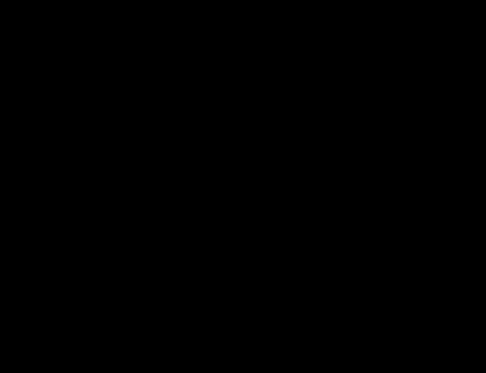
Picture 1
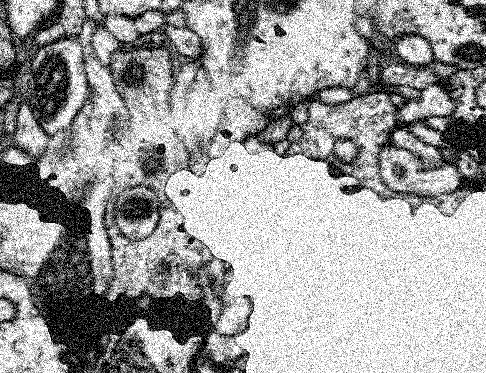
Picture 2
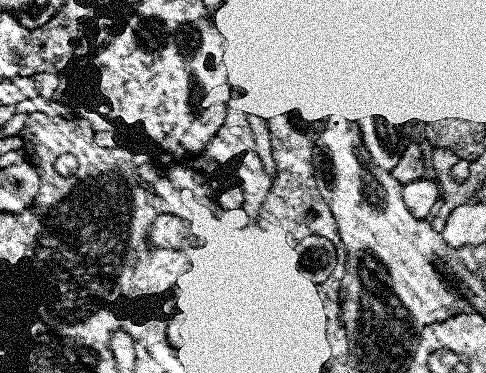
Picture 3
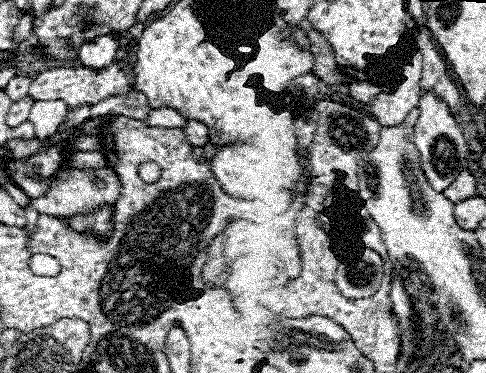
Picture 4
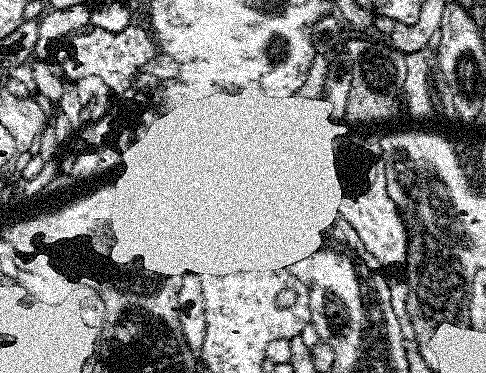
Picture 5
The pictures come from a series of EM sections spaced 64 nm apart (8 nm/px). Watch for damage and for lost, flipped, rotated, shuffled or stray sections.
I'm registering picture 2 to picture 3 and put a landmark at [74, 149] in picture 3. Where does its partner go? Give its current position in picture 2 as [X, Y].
[335, 132]

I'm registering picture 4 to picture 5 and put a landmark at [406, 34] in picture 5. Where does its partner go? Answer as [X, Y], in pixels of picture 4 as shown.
[383, 103]

